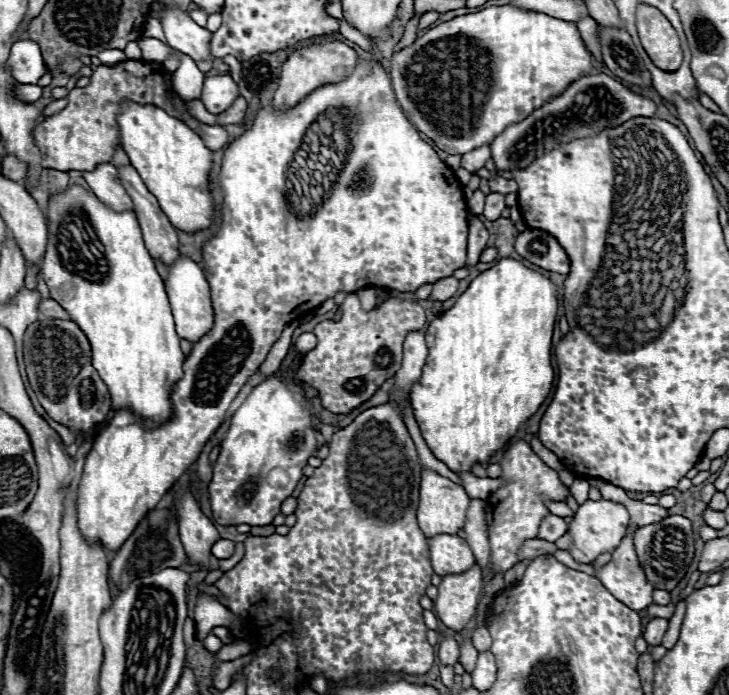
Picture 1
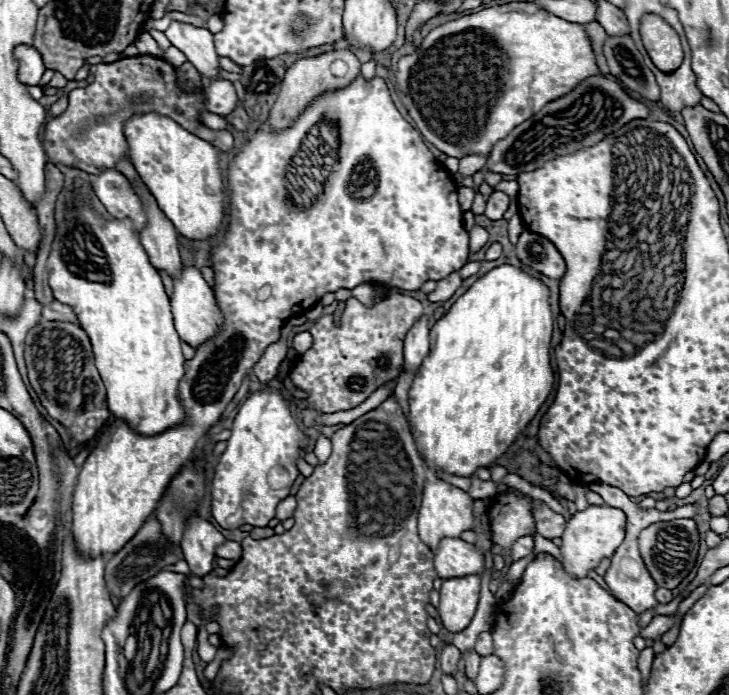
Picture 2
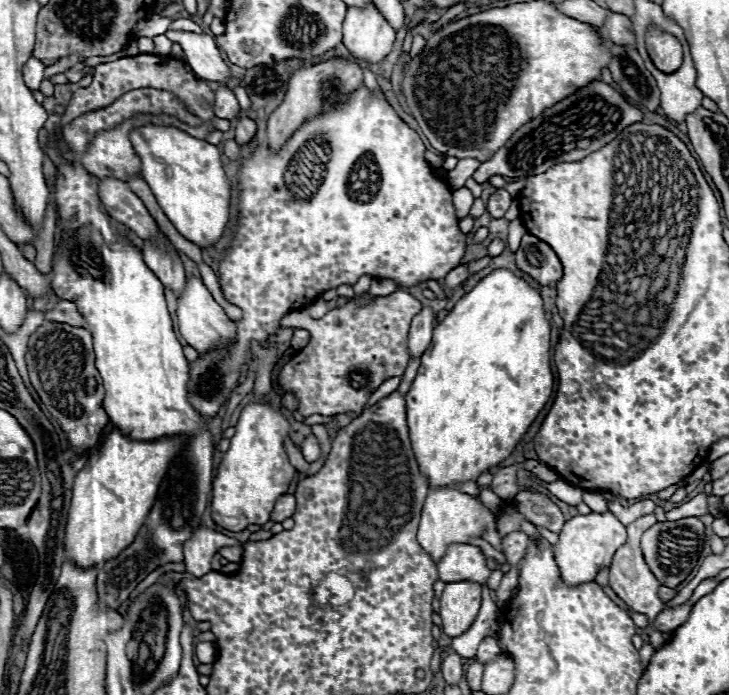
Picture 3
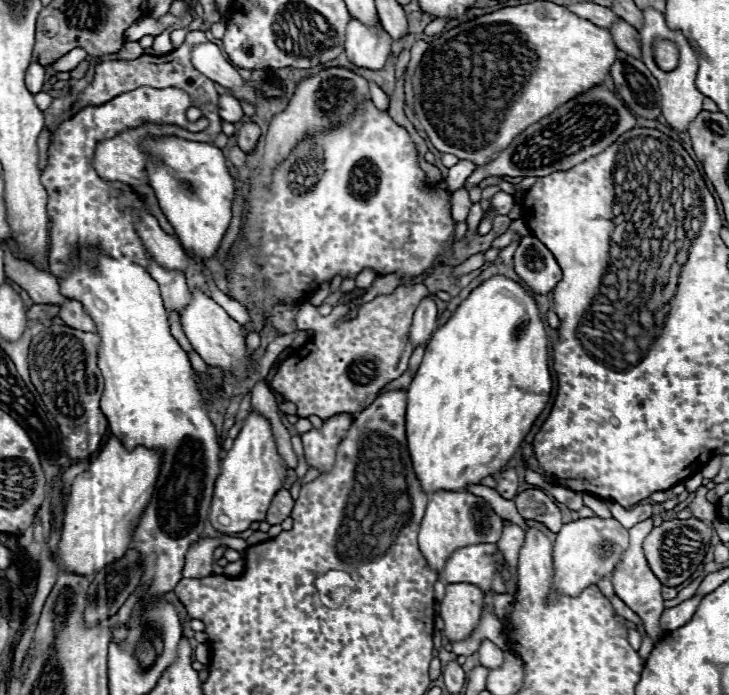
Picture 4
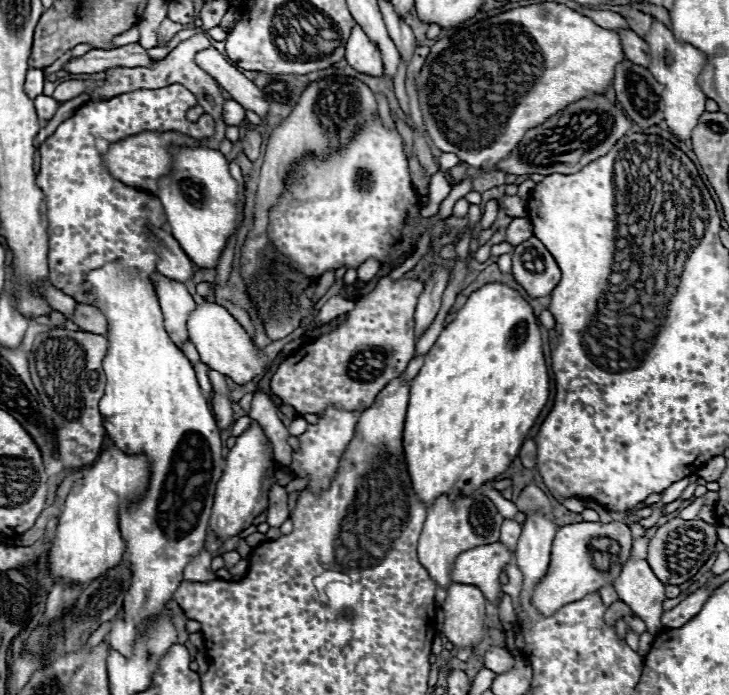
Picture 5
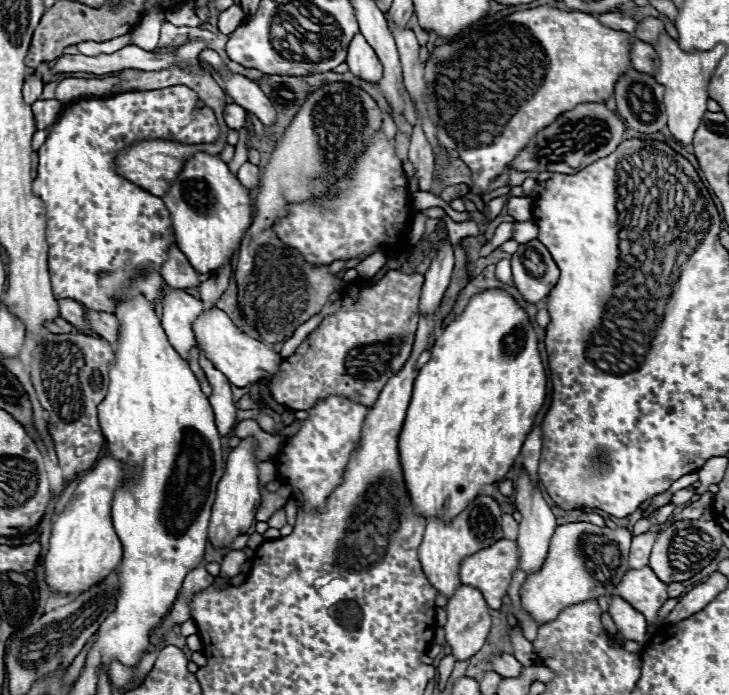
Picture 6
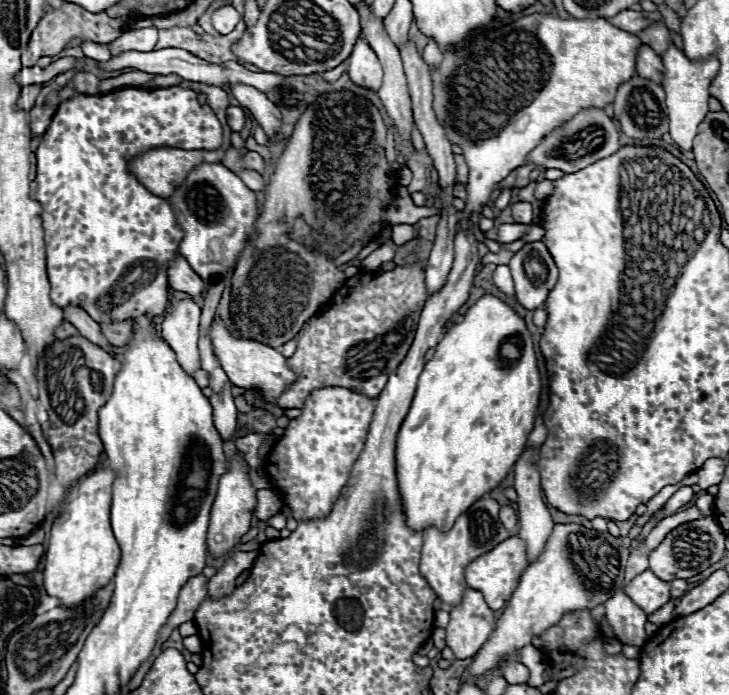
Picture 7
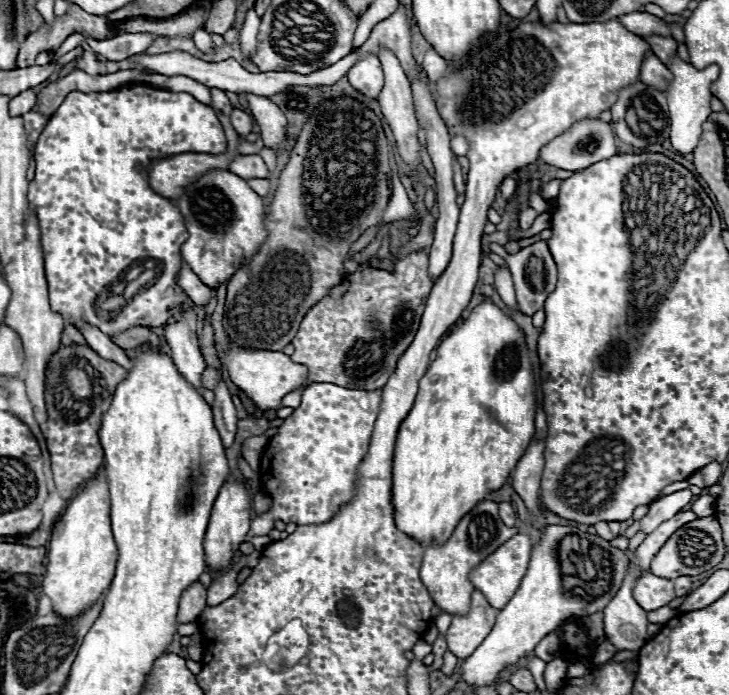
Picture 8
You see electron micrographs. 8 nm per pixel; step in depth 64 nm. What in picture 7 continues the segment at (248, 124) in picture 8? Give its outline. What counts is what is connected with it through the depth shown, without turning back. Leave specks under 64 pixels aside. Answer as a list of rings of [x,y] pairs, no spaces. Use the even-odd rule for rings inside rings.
[[[228,106],[228,126],[234,130],[234,132],[240,132],[244,128],[244,122],[246,122],[246,114],[240,106]]]

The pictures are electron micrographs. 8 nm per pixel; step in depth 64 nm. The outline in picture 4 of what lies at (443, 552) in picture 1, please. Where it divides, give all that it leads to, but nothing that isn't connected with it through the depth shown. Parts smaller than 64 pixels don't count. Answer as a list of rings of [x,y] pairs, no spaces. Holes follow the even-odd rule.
[[[472,544],[452,552],[446,560],[440,578],[448,584],[452,582],[470,582],[490,592],[490,582],[496,572],[496,566],[502,558],[500,550],[494,544]]]

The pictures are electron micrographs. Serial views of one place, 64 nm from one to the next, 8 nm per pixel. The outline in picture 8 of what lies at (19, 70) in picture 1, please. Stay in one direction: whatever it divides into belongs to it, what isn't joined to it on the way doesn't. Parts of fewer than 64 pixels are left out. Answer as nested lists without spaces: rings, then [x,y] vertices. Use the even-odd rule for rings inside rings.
[[[28,88],[10,100],[10,114],[22,116],[36,106],[36,88]]]

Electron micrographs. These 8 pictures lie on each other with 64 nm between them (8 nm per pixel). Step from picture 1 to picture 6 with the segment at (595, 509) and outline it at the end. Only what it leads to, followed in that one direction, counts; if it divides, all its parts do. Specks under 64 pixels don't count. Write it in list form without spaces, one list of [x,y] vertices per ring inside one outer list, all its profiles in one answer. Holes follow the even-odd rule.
[[[570,522],[558,526],[552,536],[544,566],[536,574],[528,576],[520,590],[522,608],[538,624],[544,624],[554,620],[564,608],[572,604],[612,592],[628,568],[630,540],[632,532],[622,526],[614,530],[608,526],[594,526],[590,522]],[[608,542],[616,542],[618,548],[604,548]]]

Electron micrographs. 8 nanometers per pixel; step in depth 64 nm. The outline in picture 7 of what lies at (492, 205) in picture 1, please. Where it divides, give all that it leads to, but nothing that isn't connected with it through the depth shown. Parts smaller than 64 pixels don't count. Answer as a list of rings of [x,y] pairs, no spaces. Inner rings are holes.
[[[516,202],[516,204],[512,204],[512,216],[520,224],[530,224],[534,220],[532,204],[530,202]]]

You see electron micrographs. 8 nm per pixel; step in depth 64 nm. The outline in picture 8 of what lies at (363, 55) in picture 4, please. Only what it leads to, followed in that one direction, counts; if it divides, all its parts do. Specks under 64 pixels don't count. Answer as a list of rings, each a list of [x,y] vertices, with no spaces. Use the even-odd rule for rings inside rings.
[[[374,54],[362,56],[348,72],[350,84],[368,98],[378,98],[378,92],[384,86],[384,74],[380,60]]]

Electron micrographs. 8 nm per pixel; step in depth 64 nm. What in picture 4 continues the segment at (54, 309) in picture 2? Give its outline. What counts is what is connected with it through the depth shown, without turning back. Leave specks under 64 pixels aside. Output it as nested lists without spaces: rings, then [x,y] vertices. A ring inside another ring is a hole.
[[[68,300],[68,304],[62,304],[58,318],[72,328],[78,328],[78,330],[84,330],[84,332],[96,332],[92,318],[86,314],[82,304],[76,302],[76,300]]]

